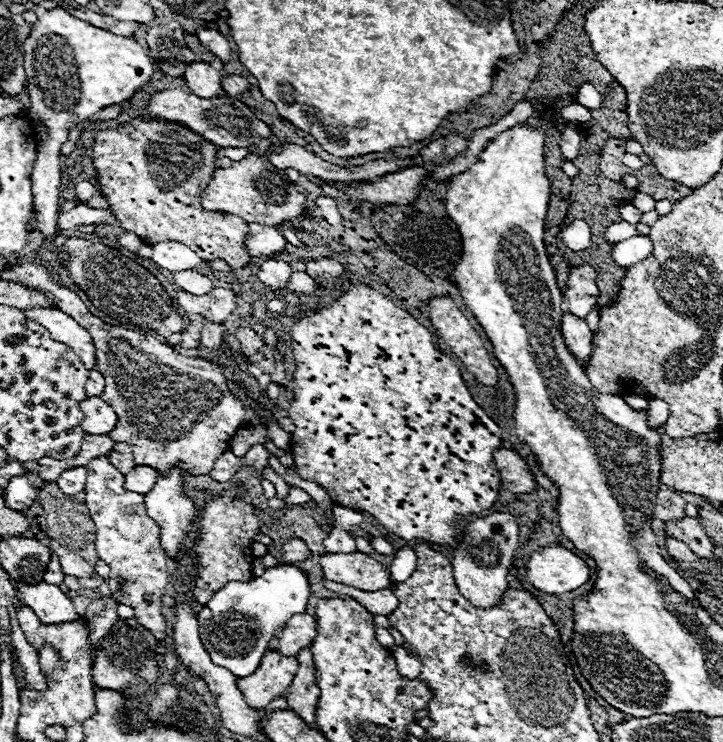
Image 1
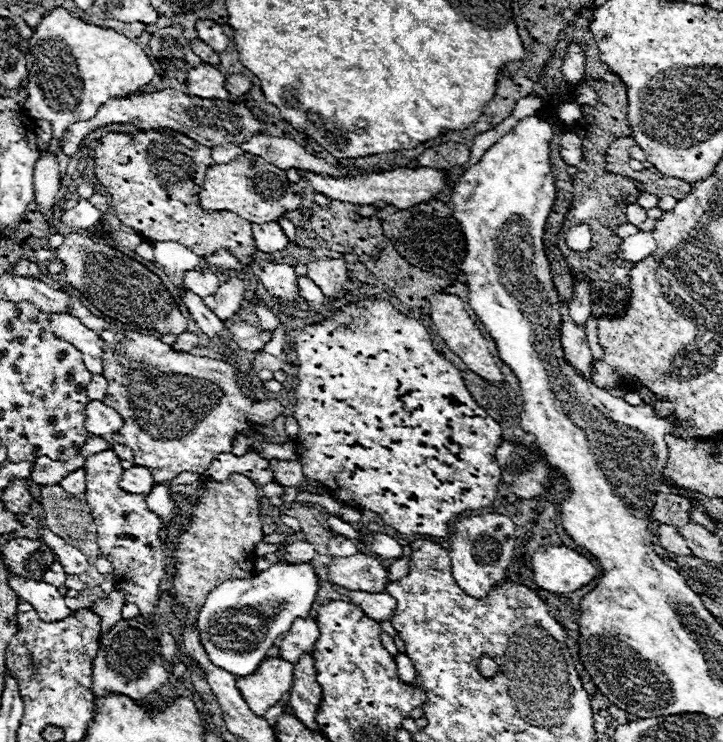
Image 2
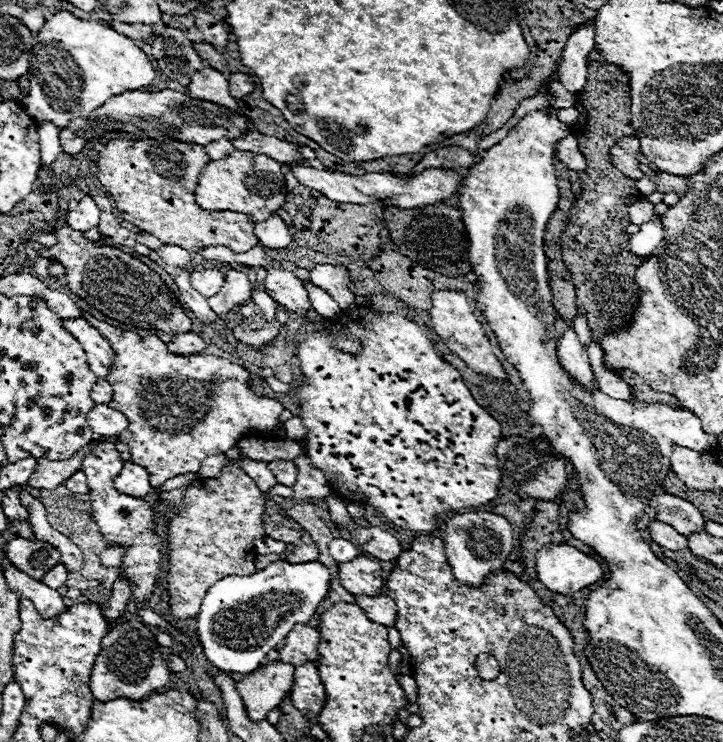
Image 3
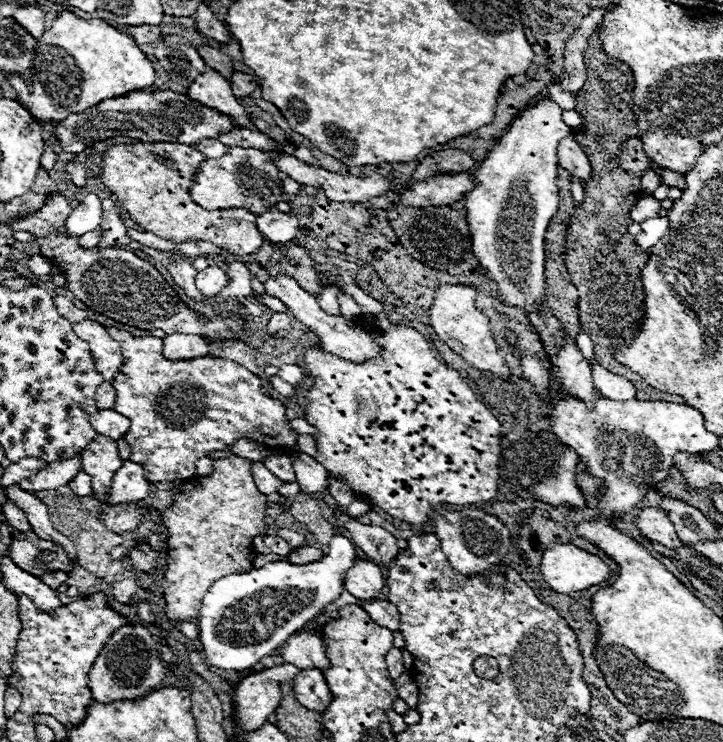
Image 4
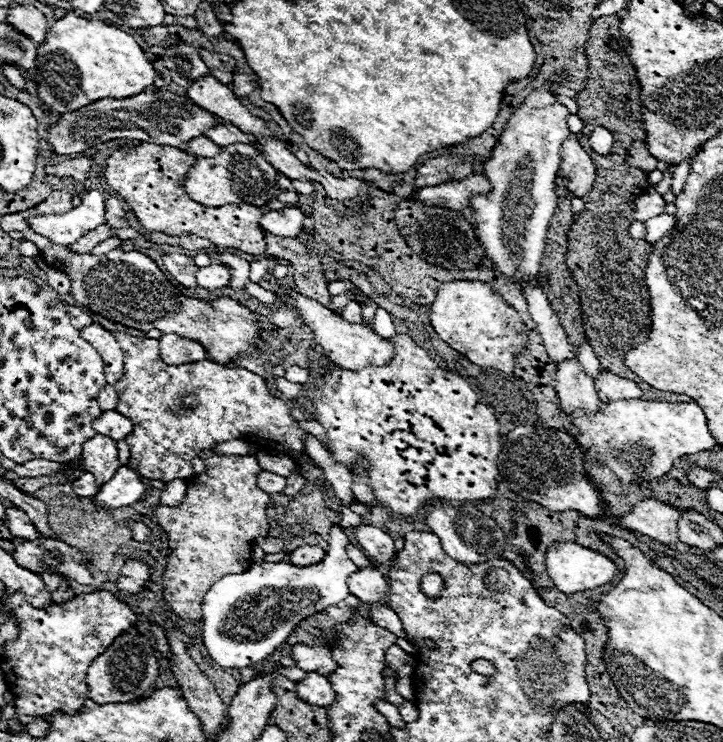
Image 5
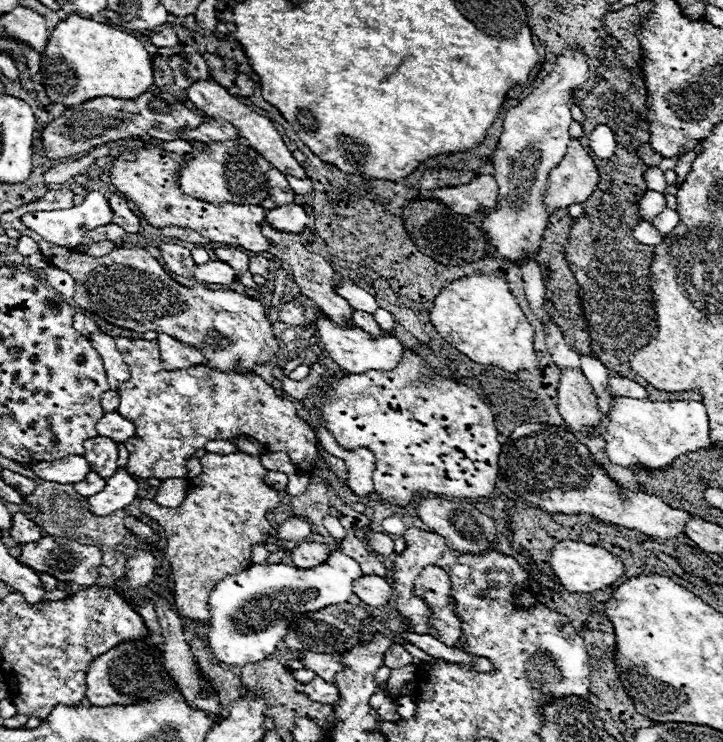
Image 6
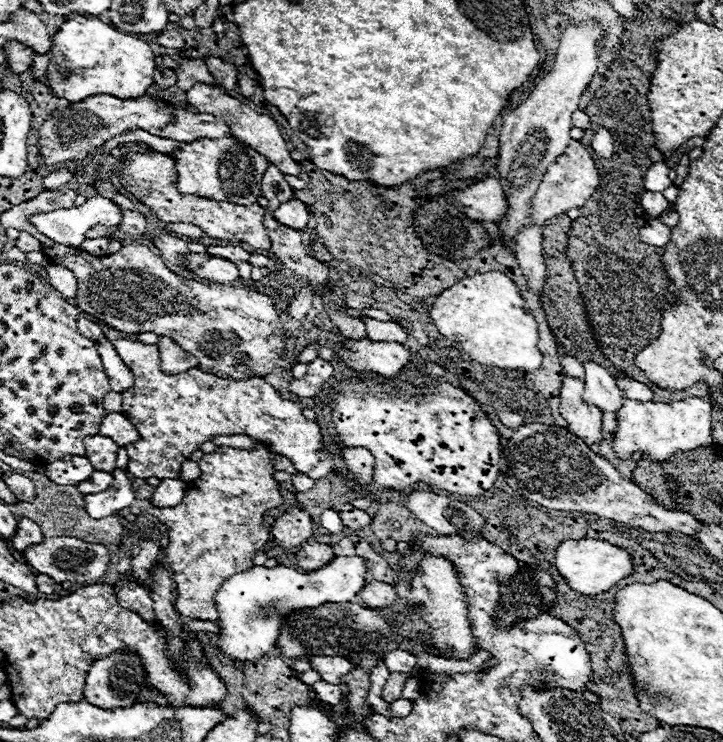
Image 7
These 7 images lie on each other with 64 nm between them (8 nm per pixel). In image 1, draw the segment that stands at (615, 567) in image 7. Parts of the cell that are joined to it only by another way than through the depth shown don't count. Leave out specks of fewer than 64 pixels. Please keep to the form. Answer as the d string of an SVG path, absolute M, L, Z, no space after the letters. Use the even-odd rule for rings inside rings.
M546 546L530 554L526 578L536 590L546 594L564 594L586 584L590 568L570 550L562 546Z

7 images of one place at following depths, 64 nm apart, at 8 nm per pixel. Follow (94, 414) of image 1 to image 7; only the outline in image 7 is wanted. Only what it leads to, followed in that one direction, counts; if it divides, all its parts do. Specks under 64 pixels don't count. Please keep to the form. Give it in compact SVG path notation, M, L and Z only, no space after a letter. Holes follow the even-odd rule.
M110 412L102 418L102 424L98 426L100 434L106 434L108 438L114 438L114 442L118 442L118 446L130 444L138 440L138 432L134 428L134 424L118 412Z

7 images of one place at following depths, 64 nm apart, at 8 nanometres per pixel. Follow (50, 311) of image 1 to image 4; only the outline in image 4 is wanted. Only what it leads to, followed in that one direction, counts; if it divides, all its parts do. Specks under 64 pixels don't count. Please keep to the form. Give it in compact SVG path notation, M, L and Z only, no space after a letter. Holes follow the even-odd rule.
M82 320L72 326L78 338L82 338L90 346L90 352L94 354L94 366L98 366L98 374L102 374L106 382L112 382L116 370L122 364L118 342L114 342L114 338L110 338L108 332L98 322Z

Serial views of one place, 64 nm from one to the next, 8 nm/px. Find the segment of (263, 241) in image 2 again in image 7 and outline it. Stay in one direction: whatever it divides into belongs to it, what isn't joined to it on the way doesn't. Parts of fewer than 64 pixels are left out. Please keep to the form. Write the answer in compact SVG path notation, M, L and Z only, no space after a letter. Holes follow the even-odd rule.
M288 200L282 206L278 206L278 210L274 210L272 216L276 218L276 222L282 222L282 226L292 226L294 230L302 230L308 224L310 212L304 202Z

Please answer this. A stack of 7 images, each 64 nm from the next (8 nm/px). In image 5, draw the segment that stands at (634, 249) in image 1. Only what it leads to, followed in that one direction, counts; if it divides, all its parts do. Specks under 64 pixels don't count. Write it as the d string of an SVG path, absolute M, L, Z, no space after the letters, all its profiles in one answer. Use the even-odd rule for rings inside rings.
M660 214L660 216L654 216L654 218L646 220L644 224L646 224L646 238L644 240L648 244L656 244L674 226L674 216Z

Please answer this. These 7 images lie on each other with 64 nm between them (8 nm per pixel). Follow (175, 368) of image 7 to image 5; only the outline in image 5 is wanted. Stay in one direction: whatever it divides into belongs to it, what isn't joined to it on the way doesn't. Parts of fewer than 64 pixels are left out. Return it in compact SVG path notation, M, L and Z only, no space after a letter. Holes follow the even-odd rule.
M163 334L159 342L160 356L164 362L170 365L198 362L202 358L208 358L204 347L192 339L176 334Z

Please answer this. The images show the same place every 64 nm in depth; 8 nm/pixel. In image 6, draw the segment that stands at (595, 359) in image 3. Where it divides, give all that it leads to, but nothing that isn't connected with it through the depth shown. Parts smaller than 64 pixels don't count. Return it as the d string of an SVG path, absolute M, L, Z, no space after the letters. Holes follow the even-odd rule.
M622 376L609 378L608 390L616 398L618 396L624 396L624 398L648 398L646 390L638 382L632 382L632 380L622 378Z

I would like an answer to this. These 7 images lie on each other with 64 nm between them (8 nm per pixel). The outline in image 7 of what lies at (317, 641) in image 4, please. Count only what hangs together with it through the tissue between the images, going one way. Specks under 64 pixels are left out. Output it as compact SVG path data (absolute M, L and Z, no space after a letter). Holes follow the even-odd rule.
M310 656L308 662L324 682L334 682L334 684L340 684L340 676L352 670L352 664L342 656Z

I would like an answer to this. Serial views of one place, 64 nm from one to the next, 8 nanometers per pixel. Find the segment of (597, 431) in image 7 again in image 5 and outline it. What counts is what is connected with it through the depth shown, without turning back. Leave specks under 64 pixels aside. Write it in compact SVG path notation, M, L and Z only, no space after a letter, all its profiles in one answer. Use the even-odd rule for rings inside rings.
M578 356L566 362L556 364L558 366L558 384L556 392L560 398L562 410L570 416L576 408L582 408L584 412L592 414L598 410L600 398L594 388L594 380L584 374L582 364L578 362Z

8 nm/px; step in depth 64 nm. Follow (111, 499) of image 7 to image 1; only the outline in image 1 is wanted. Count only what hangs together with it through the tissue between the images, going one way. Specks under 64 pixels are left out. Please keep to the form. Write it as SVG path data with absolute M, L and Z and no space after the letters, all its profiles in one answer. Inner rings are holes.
M136 466L132 472L126 474L124 486L130 492L138 492L138 494L146 494L150 492L150 488L154 486L158 478L158 470L150 468L150 466Z

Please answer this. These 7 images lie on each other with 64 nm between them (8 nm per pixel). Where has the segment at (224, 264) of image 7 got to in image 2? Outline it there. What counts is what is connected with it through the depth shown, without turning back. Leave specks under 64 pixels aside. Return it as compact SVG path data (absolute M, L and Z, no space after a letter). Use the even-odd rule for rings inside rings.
M198 270L184 272L182 282L190 292L194 292L194 294L198 294L202 298L214 294L216 288L220 286L220 280L218 280L218 276L214 272L202 272L202 270L200 272Z

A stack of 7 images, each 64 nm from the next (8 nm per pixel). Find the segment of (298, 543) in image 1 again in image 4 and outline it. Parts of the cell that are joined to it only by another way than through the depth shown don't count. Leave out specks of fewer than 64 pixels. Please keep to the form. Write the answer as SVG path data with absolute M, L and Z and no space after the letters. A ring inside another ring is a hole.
M302 546L302 548L294 548L288 554L288 562L292 564L308 564L308 562L316 562L322 558L322 550L312 548L312 546Z

